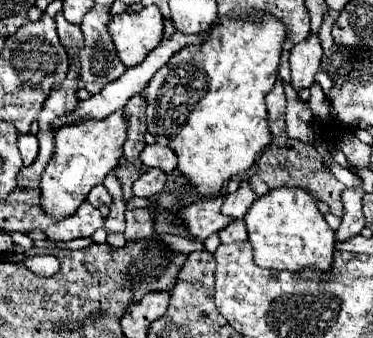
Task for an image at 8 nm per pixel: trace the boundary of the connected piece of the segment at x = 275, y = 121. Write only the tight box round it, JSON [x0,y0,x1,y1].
[257,74,345,216]

